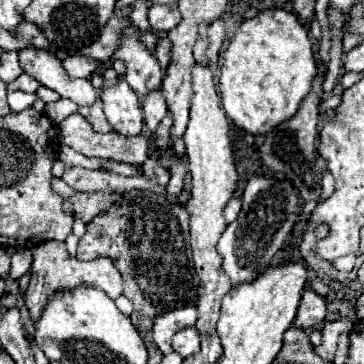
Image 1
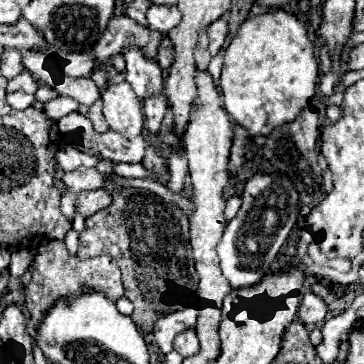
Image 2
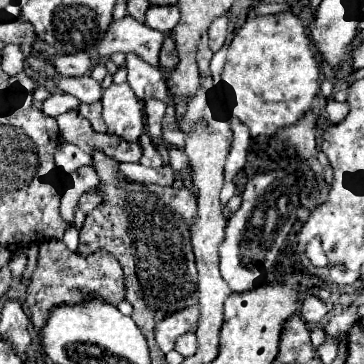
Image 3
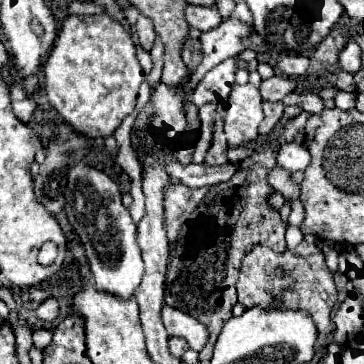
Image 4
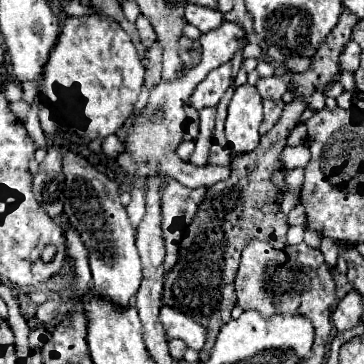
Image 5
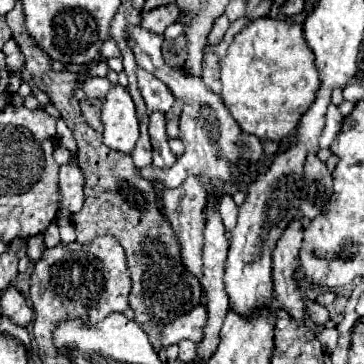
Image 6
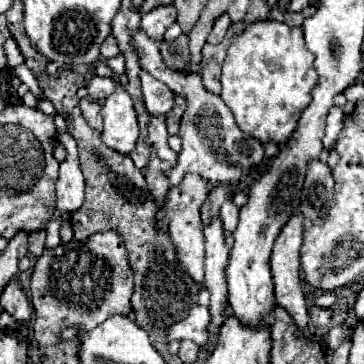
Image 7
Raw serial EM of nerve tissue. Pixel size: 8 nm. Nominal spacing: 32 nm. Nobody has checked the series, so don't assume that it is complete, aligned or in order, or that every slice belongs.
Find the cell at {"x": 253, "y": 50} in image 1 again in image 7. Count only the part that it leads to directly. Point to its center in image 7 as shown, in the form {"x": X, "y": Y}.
{"x": 267, "y": 81}

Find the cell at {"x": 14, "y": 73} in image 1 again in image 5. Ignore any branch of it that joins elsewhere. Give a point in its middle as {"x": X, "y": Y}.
{"x": 349, "y": 60}

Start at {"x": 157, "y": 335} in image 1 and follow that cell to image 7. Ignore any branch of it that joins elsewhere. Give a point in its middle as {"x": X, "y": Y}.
{"x": 196, "y": 327}

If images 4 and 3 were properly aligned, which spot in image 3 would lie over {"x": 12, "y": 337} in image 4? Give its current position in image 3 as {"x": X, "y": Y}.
{"x": 351, "y": 337}

